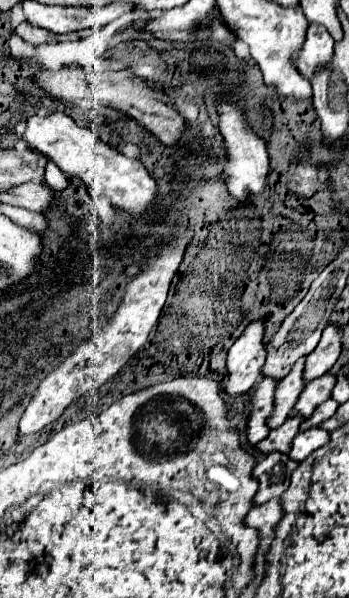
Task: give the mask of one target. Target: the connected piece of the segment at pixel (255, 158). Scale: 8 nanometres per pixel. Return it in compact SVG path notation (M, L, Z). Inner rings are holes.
M230 102L220 104L218 112L220 112L220 132L224 136L224 144L228 150L228 162L222 172L226 176L228 192L240 202L246 202L248 196L262 196L266 190L268 174L270 174L270 158L268 158L264 140L260 140L252 130L246 128L242 110L236 104L230 104Z

